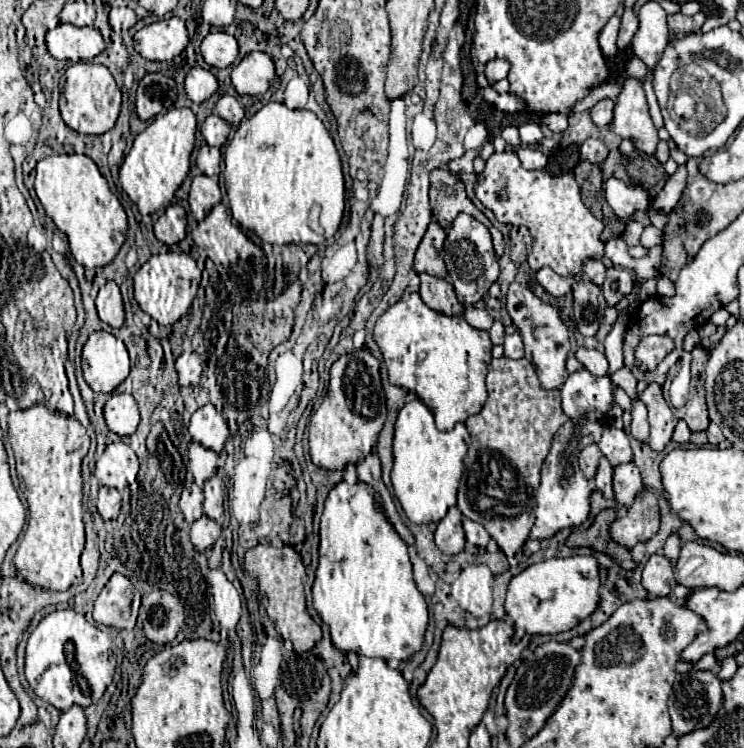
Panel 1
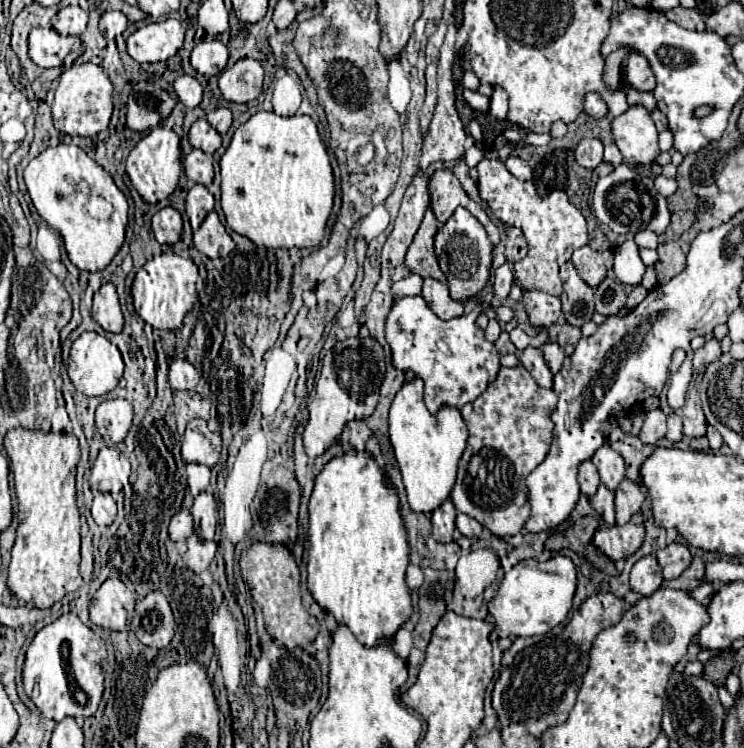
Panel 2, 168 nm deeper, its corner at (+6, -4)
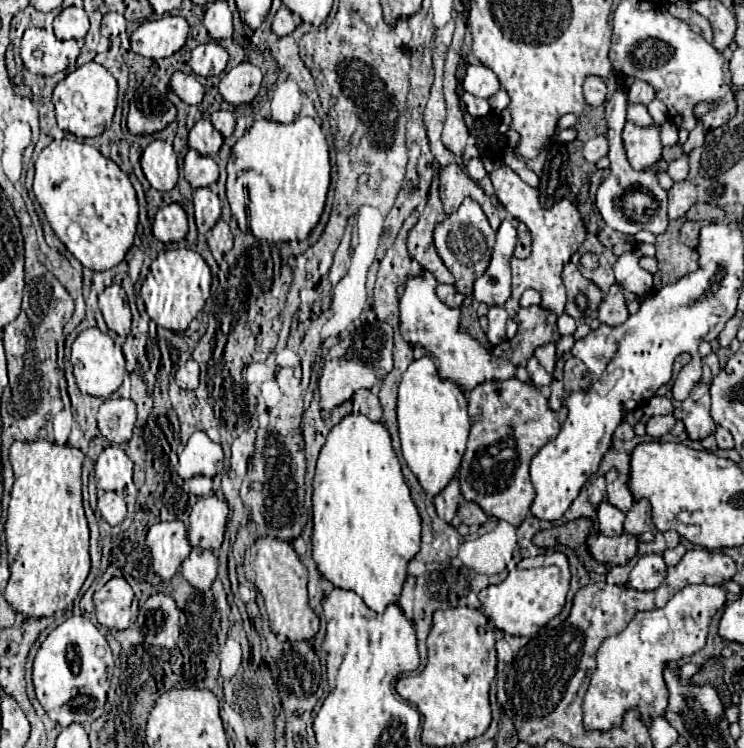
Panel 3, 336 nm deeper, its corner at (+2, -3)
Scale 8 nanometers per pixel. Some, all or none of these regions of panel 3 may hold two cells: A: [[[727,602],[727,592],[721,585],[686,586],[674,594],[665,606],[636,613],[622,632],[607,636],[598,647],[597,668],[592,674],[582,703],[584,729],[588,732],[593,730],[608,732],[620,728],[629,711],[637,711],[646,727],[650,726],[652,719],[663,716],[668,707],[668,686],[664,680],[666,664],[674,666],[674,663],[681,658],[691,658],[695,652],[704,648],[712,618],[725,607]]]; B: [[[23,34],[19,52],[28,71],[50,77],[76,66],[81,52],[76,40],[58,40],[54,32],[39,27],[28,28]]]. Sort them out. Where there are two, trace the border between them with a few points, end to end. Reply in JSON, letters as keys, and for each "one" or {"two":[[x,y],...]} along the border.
{"A":"one","B":"one"}

